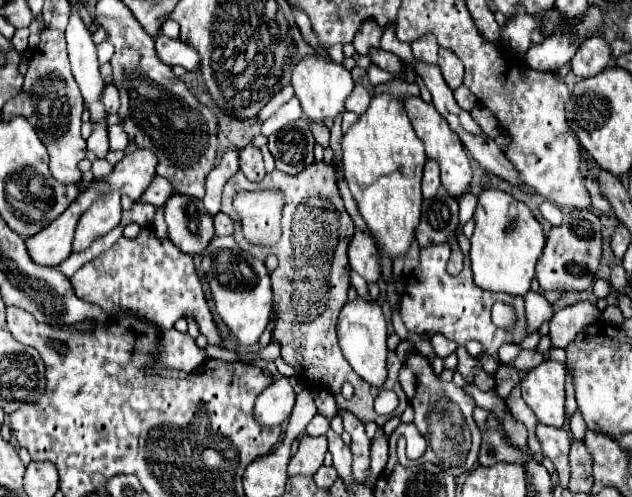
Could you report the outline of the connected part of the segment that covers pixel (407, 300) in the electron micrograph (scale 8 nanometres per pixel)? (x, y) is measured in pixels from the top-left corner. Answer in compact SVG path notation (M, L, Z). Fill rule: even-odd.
M460 232L458 234L458 244L464 252L464 268L458 276L446 274L446 262L450 258L450 244L430 244L430 248L420 248L420 264L414 268L412 276L408 278L408 284L402 294L400 302L400 314L410 332L424 332L424 334L444 334L447 339L456 340L460 346L456 350L458 354L458 372L464 376L466 382L474 382L472 368L482 366L478 358L472 358L464 344L470 340L478 340L484 346L484 352L492 354L496 358L496 350L502 344L508 342L520 342L526 338L526 320L524 320L524 300L520 296L508 296L508 294L494 294L478 288L472 280L472 270L470 270L470 240ZM494 302L504 302L514 306L516 312L516 326L514 330L504 330L494 326L490 318L490 310Z

